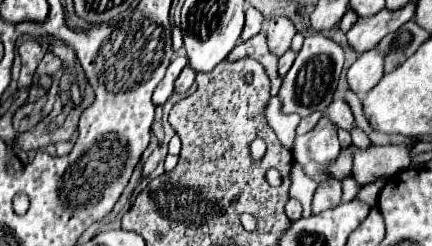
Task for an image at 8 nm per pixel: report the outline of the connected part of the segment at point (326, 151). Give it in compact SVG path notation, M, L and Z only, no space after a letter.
M323 116L311 132L297 136L293 144L295 160L317 184L321 184L323 180L331 180L323 170L331 160L337 158L339 150L341 146L337 140L337 126Z

